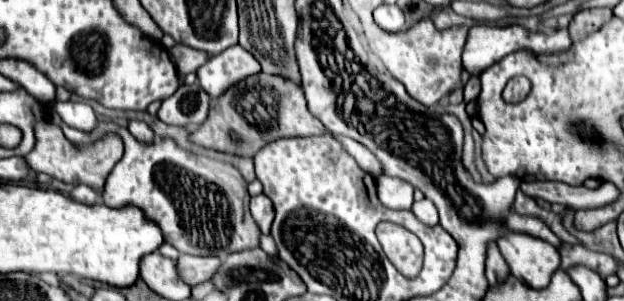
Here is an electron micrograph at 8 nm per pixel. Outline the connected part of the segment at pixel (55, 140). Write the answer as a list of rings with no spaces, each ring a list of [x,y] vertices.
[[[37,121],[35,125],[35,147],[29,155],[25,155],[27,165],[35,173],[47,173],[53,179],[59,179],[63,183],[85,183],[95,189],[103,189],[105,177],[113,169],[113,165],[123,157],[123,141],[117,133],[105,133],[99,141],[87,143],[87,145],[73,145],[71,141],[65,139],[61,129],[57,125]]]

